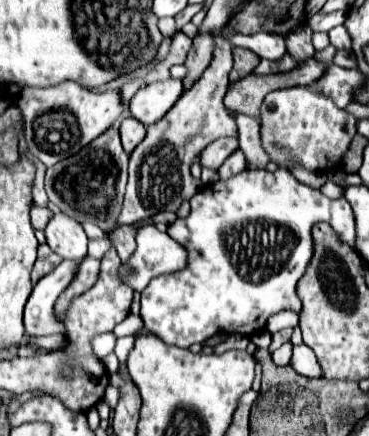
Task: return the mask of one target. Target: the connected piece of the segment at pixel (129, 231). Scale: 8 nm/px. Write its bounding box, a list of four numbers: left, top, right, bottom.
[111,222,151,262]

